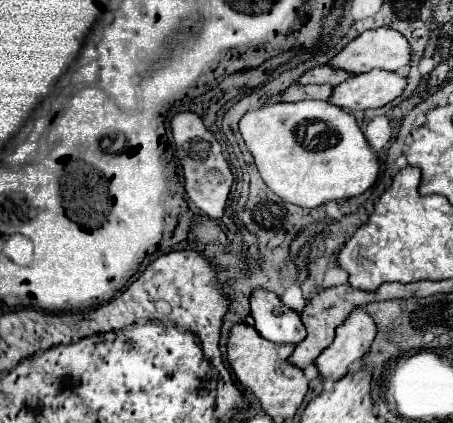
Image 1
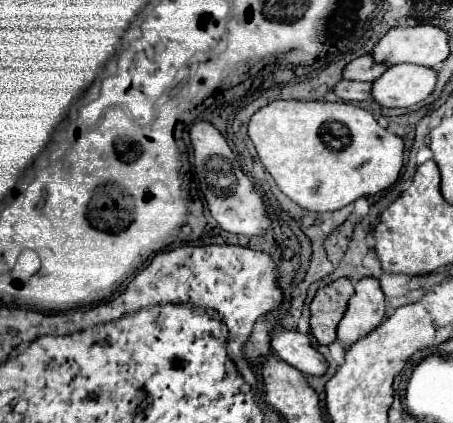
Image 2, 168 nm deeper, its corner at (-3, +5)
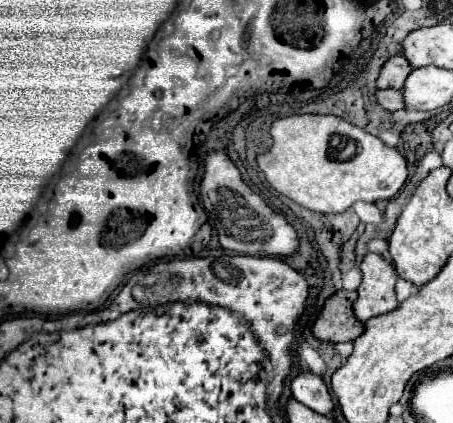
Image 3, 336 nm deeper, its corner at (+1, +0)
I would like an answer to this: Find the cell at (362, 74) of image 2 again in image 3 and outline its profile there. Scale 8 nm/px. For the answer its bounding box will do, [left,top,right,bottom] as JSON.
[376,56,410,88]

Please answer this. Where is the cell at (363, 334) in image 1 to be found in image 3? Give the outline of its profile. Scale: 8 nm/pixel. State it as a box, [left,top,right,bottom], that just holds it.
[354,254,398,322]

